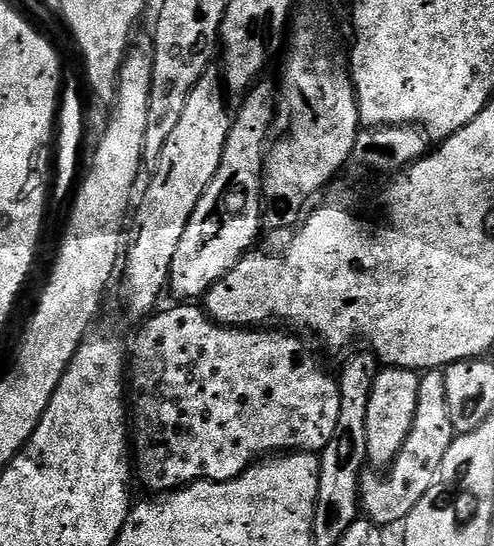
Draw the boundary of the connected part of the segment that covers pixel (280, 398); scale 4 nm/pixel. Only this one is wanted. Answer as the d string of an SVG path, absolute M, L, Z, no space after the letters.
M204 306L197 307L169 307L166 311L158 310L156 313L150 314L144 320L145 323L137 331L137 336L133 339L133 347L131 343L131 358L127 363L127 403L131 408L131 451L135 456L135 475L141 478L141 483L149 491L157 491L153 493L172 493L190 483L199 483L208 481L211 483L222 483L223 481L231 481L235 477L239 477L248 467L253 466L262 457L272 456L274 453L319 453L327 445L327 441L331 441L331 436L335 433L335 425L339 422L339 389L337 388L337 379L329 376L327 372L321 368L319 360L313 356L313 351L301 339L296 339L293 335L288 335L285 331L265 331L269 329L250 329L247 327L224 327L221 323L214 323L209 318Z

